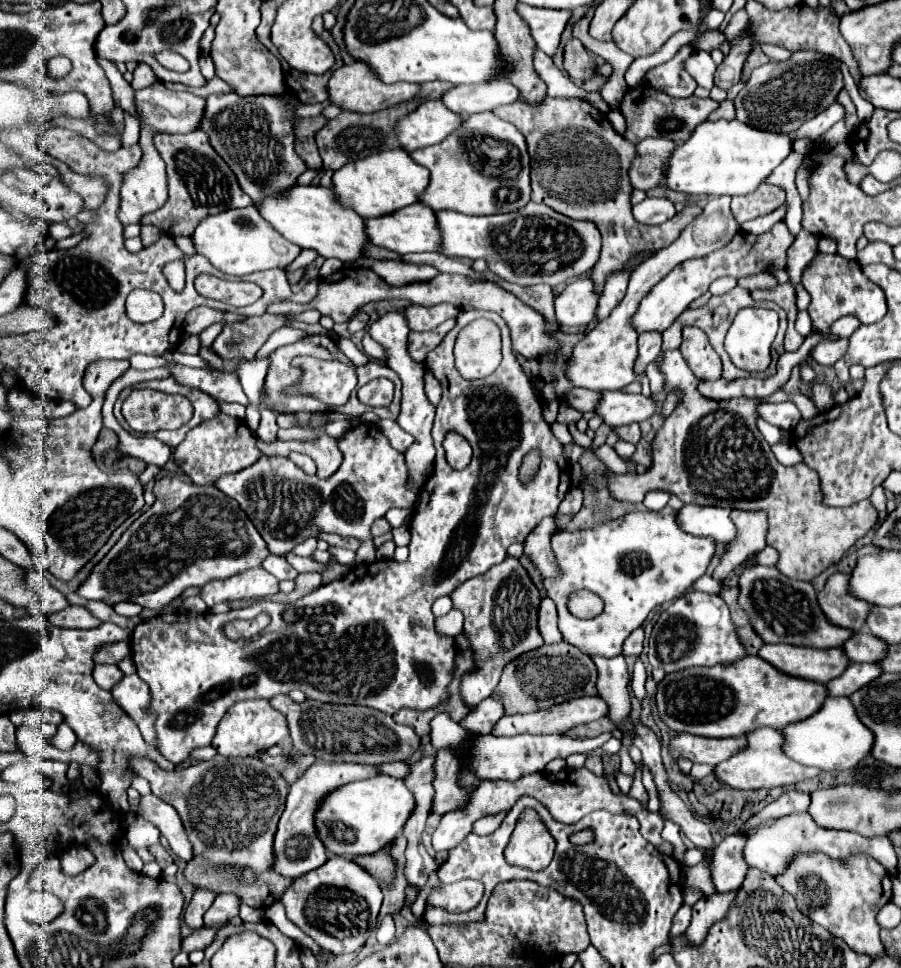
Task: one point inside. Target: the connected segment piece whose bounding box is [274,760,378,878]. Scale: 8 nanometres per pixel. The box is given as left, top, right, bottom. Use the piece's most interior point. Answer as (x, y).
(298, 849)

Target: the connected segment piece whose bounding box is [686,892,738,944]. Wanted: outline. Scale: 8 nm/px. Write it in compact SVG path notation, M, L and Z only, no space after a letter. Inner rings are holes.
M720 892L720 894L714 894L714 896L702 896L694 904L692 924L686 930L686 938L692 944L702 944L708 928L728 914L730 906L736 900L736 894L738 892Z

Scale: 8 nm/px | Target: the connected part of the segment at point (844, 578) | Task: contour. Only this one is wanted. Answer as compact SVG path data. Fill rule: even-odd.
M832 574L822 592L818 592L820 606L832 624L860 632L866 624L866 616L874 608L870 602L864 602L848 592L850 574Z

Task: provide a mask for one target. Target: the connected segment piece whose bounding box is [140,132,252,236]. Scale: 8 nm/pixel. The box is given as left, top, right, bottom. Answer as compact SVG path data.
M190 132L190 134L156 134L154 146L160 152L162 160L166 162L168 174L168 202L152 212L146 214L140 224L154 224L162 232L170 236L192 236L194 228L210 214L218 214L230 208L244 208L252 204L252 198L242 192L234 172L228 168L224 160L220 160L218 152L210 146L206 132Z

